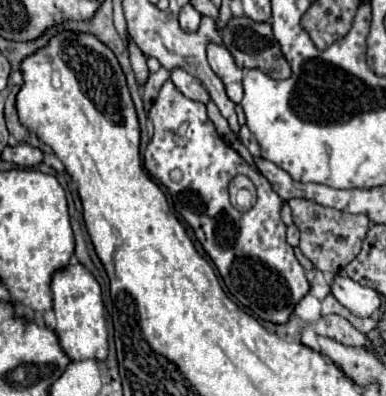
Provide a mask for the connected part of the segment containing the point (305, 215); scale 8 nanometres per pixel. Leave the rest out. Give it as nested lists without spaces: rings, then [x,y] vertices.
[[[293,198],[289,200],[293,210],[293,222],[301,232],[299,248],[303,256],[307,256],[317,270],[339,274],[361,250],[361,244],[369,232],[369,218],[365,214],[343,214],[335,208],[325,208],[313,200]]]

